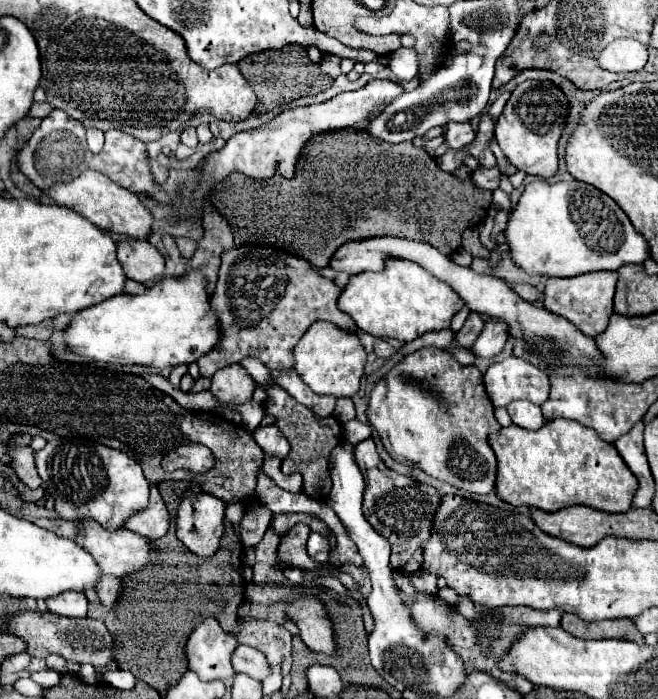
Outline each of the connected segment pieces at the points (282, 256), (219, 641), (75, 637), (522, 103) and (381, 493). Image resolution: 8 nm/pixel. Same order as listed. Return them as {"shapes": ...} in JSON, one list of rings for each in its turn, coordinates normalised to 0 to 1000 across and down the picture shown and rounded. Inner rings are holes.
{"shapes":[[[[363,351],[339,359],[333,399],[321,422],[321,442],[333,459],[336,482],[318,505],[299,514],[305,536],[321,539],[327,531],[363,519],[369,511],[391,511],[400,516],[406,528],[439,528],[445,522],[445,511],[442,511],[445,496],[451,494],[457,479],[470,471],[470,465],[488,456],[518,468],[521,474],[540,476],[543,471],[536,456],[527,448],[515,445],[512,439],[512,428],[518,419],[521,413],[509,408],[509,402],[488,396],[485,391],[479,391],[479,385],[473,385],[473,379],[467,379],[467,373],[430,356],[418,356],[406,351]]],[[[312,886],[293,900],[281,923],[287,957],[309,974],[354,969],[351,934],[357,926],[360,917],[354,908],[342,906],[327,886]]],[[[38,874],[20,880],[17,888],[11,888],[11,903],[26,911],[35,911],[35,917],[41,920],[41,934],[56,943],[68,943],[71,937],[84,934],[114,948],[138,948],[141,954],[166,951],[169,946],[175,946],[166,900],[157,894],[157,888],[144,888],[135,883],[114,888],[102,883],[84,883],[81,877]]],[[[804,113],[789,119],[752,179],[752,199],[774,233],[804,250],[819,250],[825,256],[840,253],[850,239],[847,205],[859,185],[865,153],[859,133],[837,116]]],[[[555,628],[540,639],[540,660],[555,682],[555,705],[552,705],[552,737],[555,742],[570,754],[579,768],[588,768],[594,780],[594,811],[603,817],[631,820],[640,814],[643,794],[640,794],[640,777],[655,765],[655,742],[661,728],[667,725],[670,708],[664,700],[652,694],[640,694],[628,688],[625,682],[606,680],[585,668],[585,662],[576,657],[567,628]]]]}

